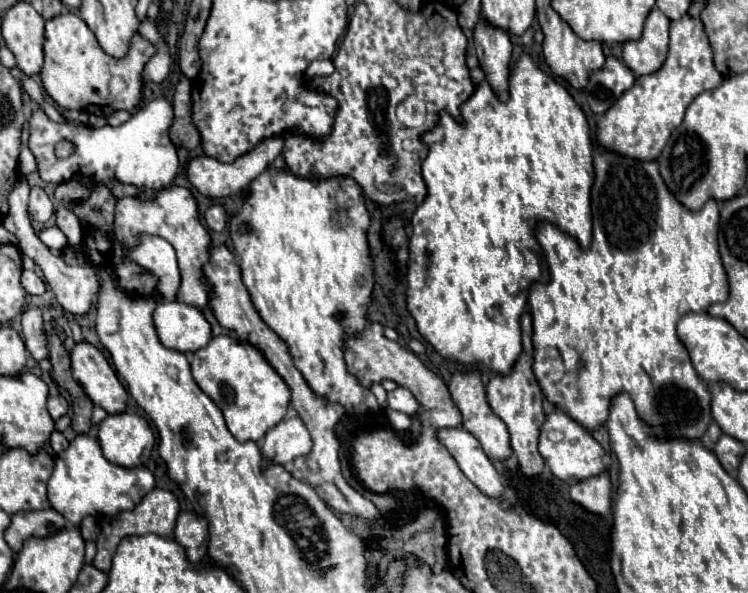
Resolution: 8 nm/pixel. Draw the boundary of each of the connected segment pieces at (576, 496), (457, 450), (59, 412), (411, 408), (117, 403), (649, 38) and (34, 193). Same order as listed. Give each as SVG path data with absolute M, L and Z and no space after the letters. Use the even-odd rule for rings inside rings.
M608 469L600 471L594 477L588 477L570 485L570 497L582 507L586 507L588 511L598 515L606 515L610 511L612 507L610 493L612 493L612 483L610 483Z
M450 427L436 431L438 441L448 449L448 453L456 459L462 473L486 495L498 497L504 491L502 479L476 437L472 437L466 429Z
M62 395L48 397L48 411L50 411L50 417L52 417L54 421L58 421L62 415L66 415L66 411L68 411L68 401L66 401Z
M398 387L392 393L388 393L388 403L392 409L402 411L406 415L416 415L416 411L420 409L420 403L406 387Z
M80 341L70 351L70 359L74 379L94 405L100 405L106 413L122 413L126 409L128 395L100 349Z
M654 7L646 17L642 37L622 43L622 61L636 75L648 75L662 67L668 53L668 27L670 19Z
M31 187L28 200L28 213L30 219L36 223L48 223L48 219L54 213L52 201L48 199L48 195L44 193L44 189L40 187Z

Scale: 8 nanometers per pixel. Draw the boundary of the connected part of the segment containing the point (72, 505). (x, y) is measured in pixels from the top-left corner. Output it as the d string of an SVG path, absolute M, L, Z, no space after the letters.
M78 435L70 447L56 455L56 467L48 481L48 499L58 513L62 513L72 525L88 515L116 515L120 511L132 511L142 497L154 489L154 475L146 467L120 467L110 463L100 449L100 443L88 435Z

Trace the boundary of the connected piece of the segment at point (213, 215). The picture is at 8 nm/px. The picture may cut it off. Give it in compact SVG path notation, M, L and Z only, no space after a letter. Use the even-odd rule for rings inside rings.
M212 205L212 207L204 213L204 219L206 219L206 223L208 223L210 229L224 229L224 227L226 227L226 221L228 221L226 211L224 211L222 205Z

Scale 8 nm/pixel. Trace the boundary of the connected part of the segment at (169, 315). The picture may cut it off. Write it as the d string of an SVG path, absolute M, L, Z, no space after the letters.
M158 303L154 325L164 347L176 351L198 351L212 339L212 327L198 307L186 303Z

